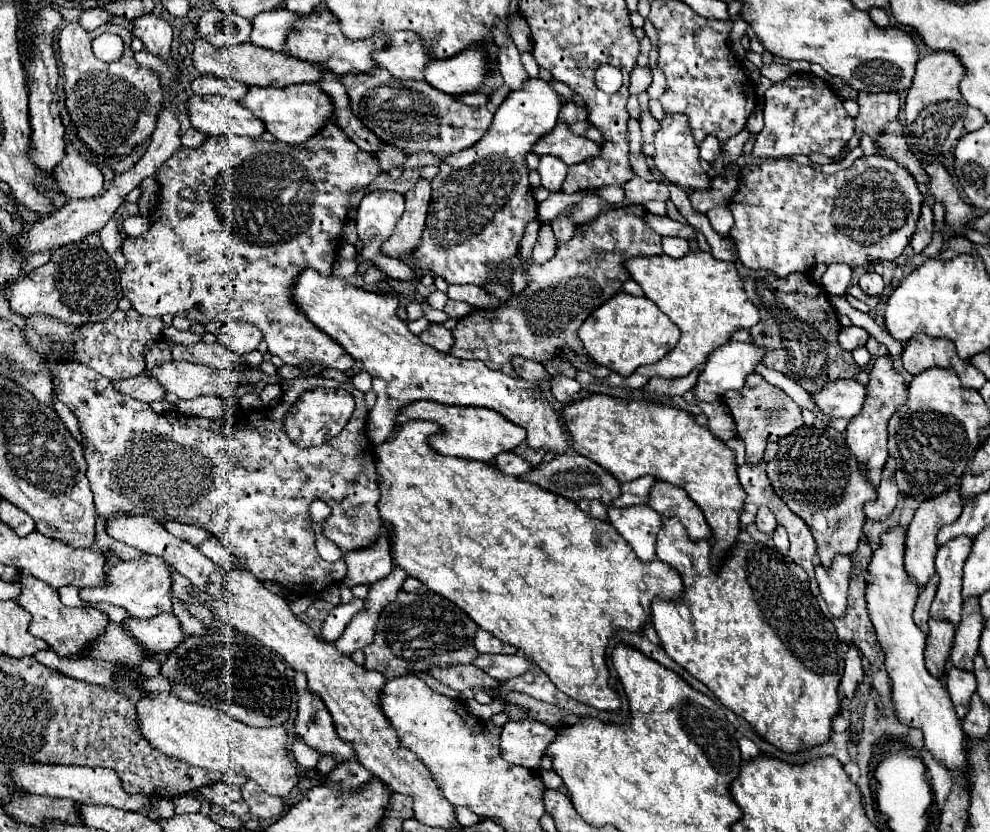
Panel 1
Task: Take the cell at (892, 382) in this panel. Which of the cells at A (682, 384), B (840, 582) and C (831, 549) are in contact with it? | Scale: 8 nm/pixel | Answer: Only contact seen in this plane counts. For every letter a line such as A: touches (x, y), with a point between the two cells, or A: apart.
A: apart
B: apart
C: touches (857, 462)

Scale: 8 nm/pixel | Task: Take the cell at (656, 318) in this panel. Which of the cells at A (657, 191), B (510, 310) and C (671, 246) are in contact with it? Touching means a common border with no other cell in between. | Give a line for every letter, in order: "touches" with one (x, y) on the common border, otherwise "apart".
A: apart
B: touches (587, 318)
C: apart

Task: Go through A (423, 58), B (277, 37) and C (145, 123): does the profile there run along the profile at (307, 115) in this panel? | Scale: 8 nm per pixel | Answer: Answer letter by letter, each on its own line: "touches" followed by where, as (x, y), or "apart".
A: apart
B: apart
C: apart

